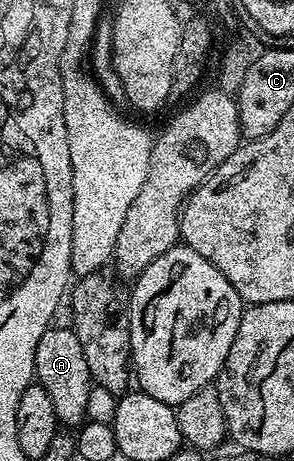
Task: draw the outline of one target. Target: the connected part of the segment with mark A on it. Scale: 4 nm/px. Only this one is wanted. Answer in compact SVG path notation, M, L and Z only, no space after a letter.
M50 326L38 340L35 351L35 379L54 402L57 421L61 425L68 424L73 426L70 428L74 428L82 424L85 419L86 401L89 398L92 379L75 329L56 327Z

